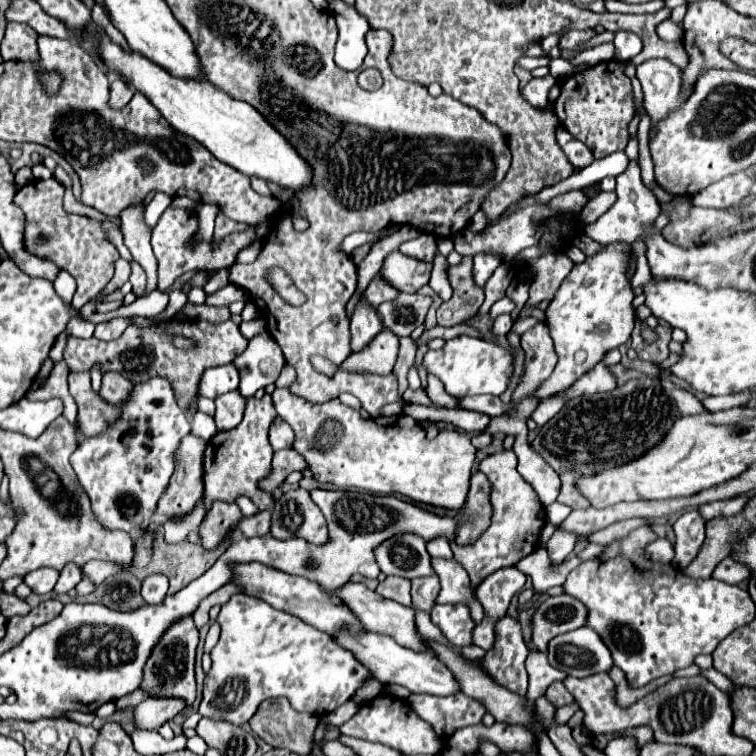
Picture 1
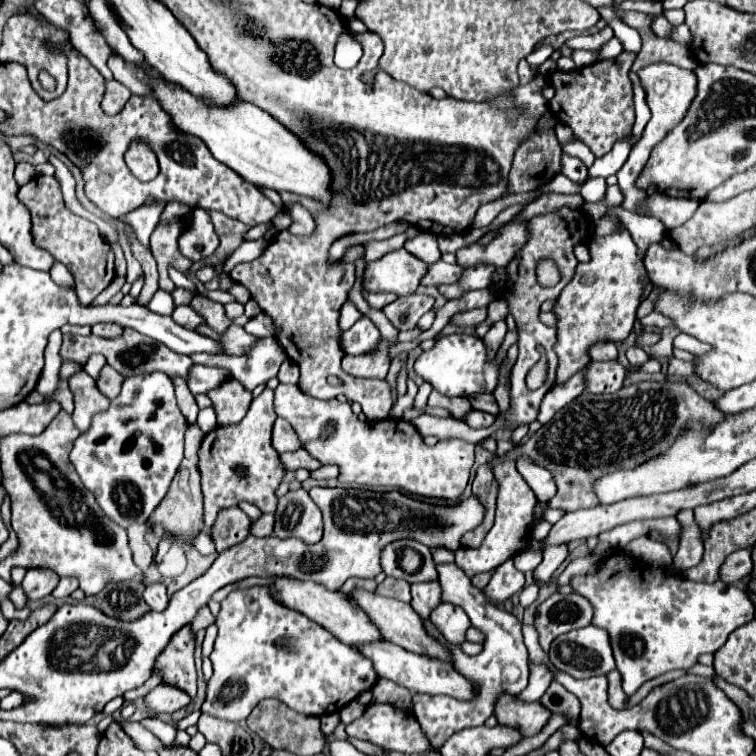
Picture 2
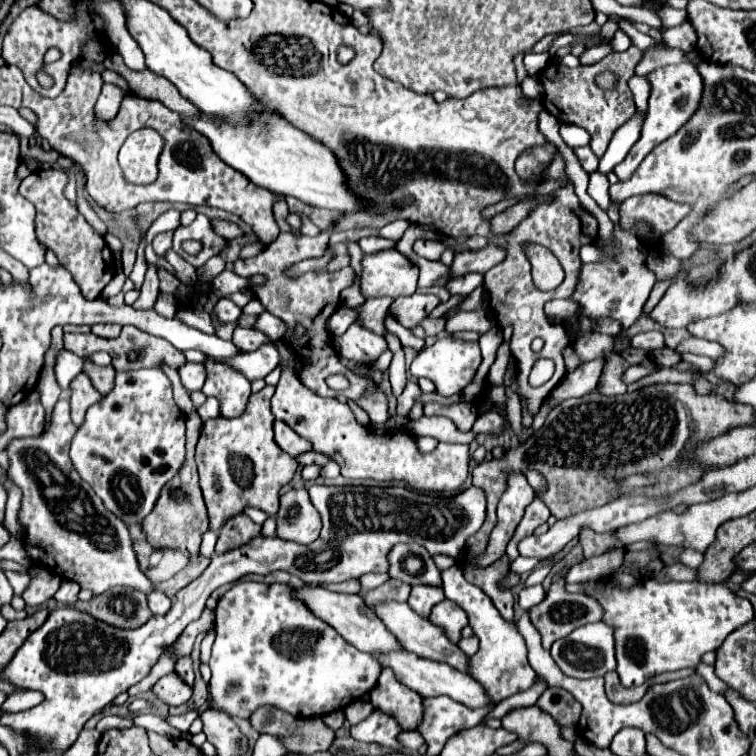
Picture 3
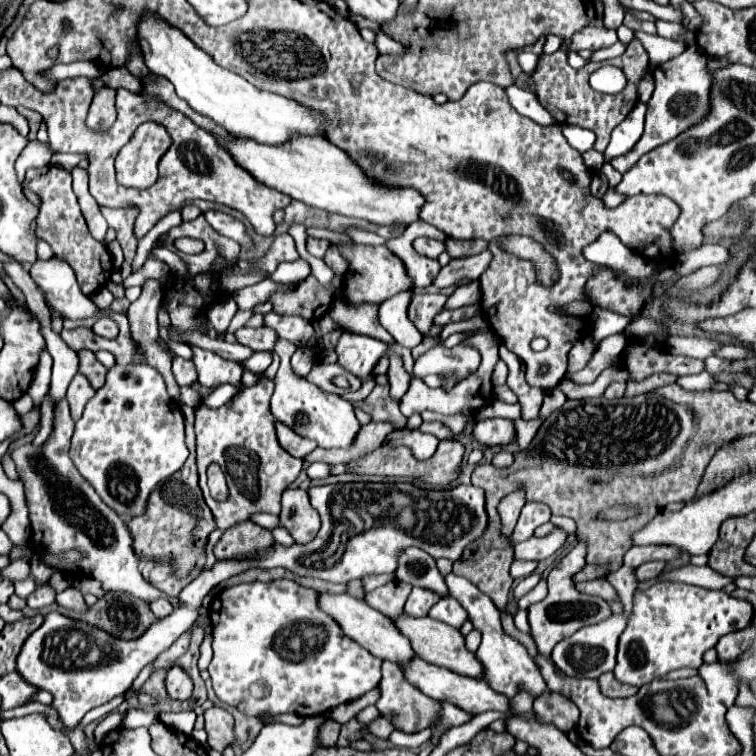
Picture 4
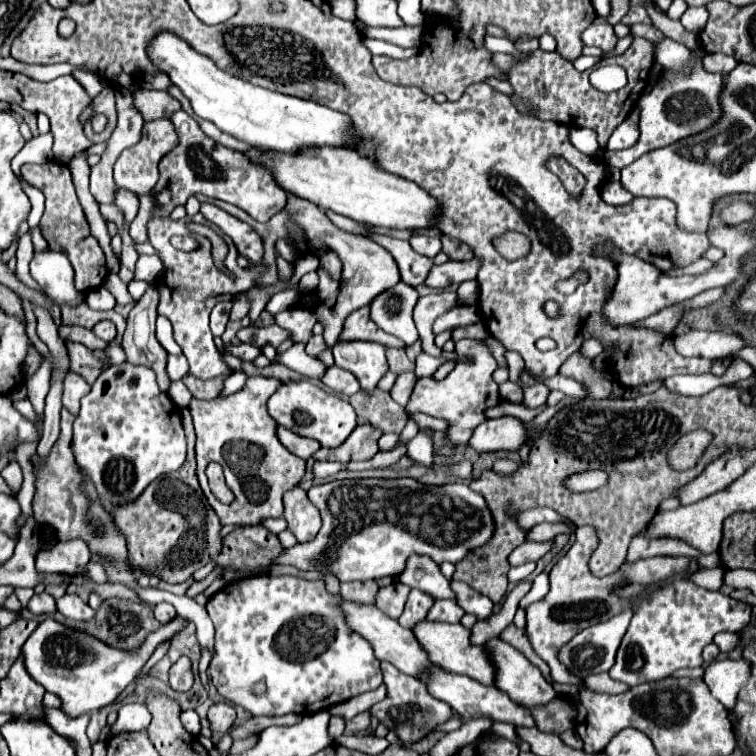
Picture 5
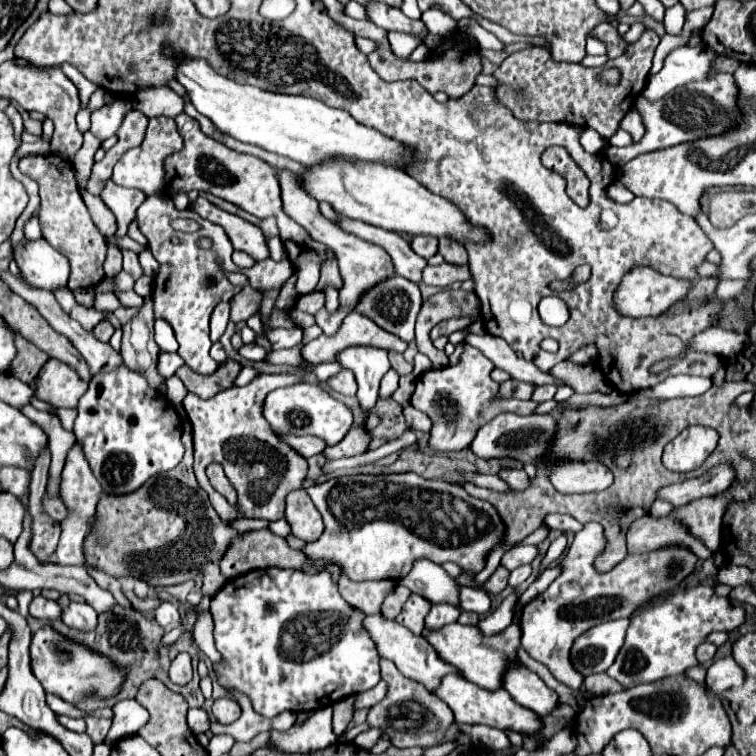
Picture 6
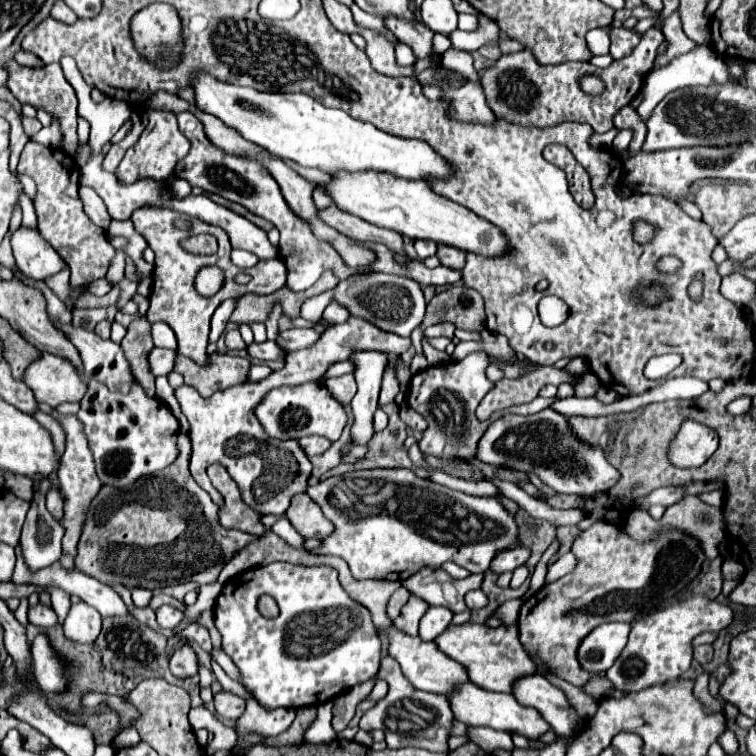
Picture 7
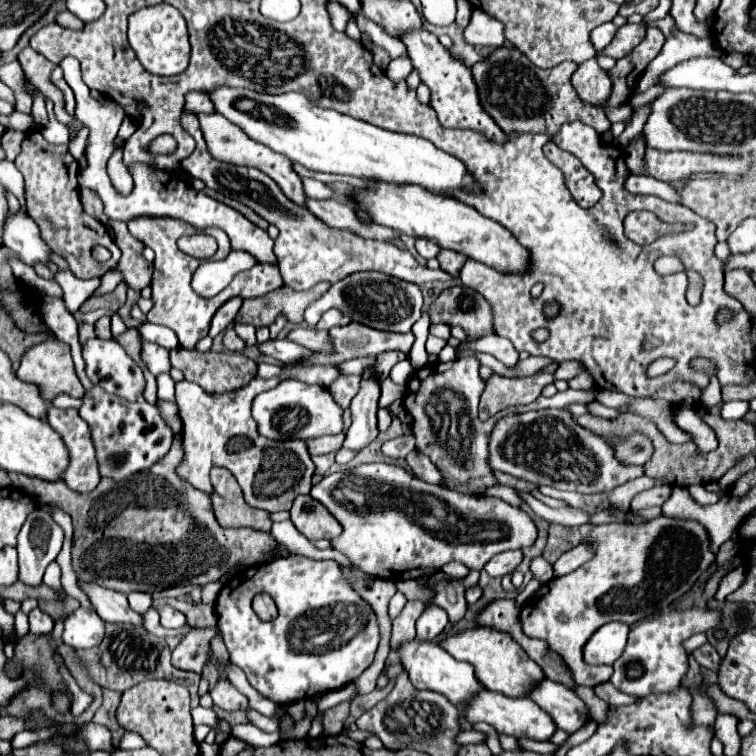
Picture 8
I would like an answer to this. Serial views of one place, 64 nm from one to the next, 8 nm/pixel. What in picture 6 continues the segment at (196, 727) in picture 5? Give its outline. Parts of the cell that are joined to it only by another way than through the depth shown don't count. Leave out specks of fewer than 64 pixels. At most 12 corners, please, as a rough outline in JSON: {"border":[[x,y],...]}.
{"border":[[190,708],[186,718],[192,732],[208,732],[210,716],[202,708]]}

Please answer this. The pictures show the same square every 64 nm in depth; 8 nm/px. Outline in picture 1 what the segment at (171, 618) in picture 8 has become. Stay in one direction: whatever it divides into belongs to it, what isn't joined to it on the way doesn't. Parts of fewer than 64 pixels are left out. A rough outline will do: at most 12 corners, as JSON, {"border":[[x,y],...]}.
{"border":[[152,574],[142,582],[146,604],[160,606],[168,592],[168,578]]}

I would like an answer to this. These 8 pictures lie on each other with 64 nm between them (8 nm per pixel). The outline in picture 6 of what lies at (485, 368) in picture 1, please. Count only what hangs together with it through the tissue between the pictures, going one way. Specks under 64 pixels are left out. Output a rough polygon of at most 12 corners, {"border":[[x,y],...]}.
{"border":[[418,352],[414,356],[414,376],[432,368],[428,356]]}

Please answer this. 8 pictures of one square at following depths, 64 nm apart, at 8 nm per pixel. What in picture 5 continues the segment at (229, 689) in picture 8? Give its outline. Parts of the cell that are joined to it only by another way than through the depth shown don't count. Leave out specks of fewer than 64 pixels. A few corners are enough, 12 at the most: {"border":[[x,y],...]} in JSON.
{"border":[[216,702],[208,710],[212,742],[234,724],[236,708]]}

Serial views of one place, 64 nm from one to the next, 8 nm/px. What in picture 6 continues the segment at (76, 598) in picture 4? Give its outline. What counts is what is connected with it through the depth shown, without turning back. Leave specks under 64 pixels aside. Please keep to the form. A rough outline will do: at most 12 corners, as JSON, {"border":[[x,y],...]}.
{"border":[[70,602],[62,622],[80,632],[98,626],[98,614],[84,602]]}

